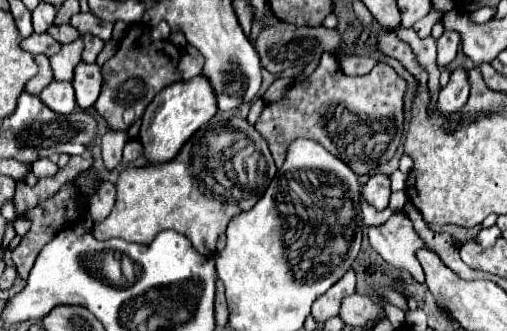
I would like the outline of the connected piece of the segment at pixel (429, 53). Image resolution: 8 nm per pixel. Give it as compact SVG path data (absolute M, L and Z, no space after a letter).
M398 29L396 35L400 37L400 41L404 41L406 45L410 45L410 49L416 55L416 61L426 69L428 73L428 89L430 89L430 105L428 105L428 113L434 111L436 107L436 99L440 93L440 67L436 65L436 41L432 37L420 39L416 35L414 29Z

